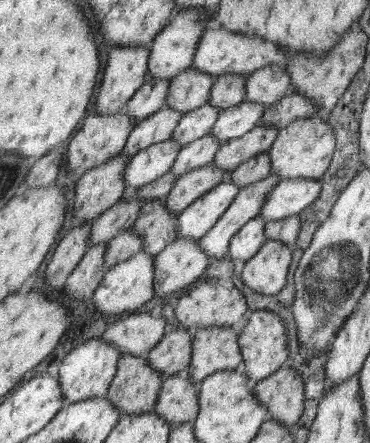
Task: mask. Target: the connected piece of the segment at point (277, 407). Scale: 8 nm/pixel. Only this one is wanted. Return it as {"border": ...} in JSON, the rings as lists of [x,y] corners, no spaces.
{"border":[[[296,367],[281,368],[253,385],[255,397],[266,408],[267,419],[294,426],[303,412],[304,380]]]}

